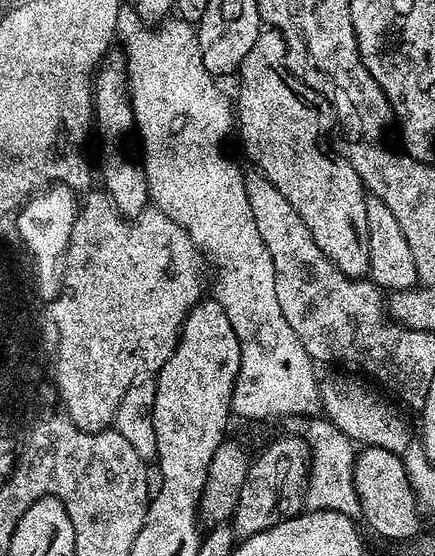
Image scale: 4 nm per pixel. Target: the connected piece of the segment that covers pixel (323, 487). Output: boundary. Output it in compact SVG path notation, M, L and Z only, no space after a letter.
M306 417L296 427L297 434L310 446L310 474L306 477L305 506L312 511L335 511L357 520L362 514L360 497L354 488L356 444L325 417Z

